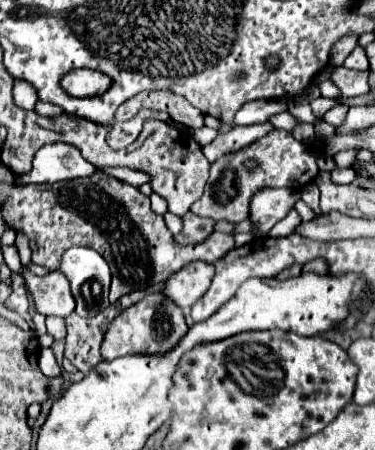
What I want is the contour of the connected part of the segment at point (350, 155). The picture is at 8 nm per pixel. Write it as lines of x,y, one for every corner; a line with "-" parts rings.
351,148
351,150
345,150
337,153
334,156
334,161
339,168
351,167
355,161
355,157
359,152
359,148

